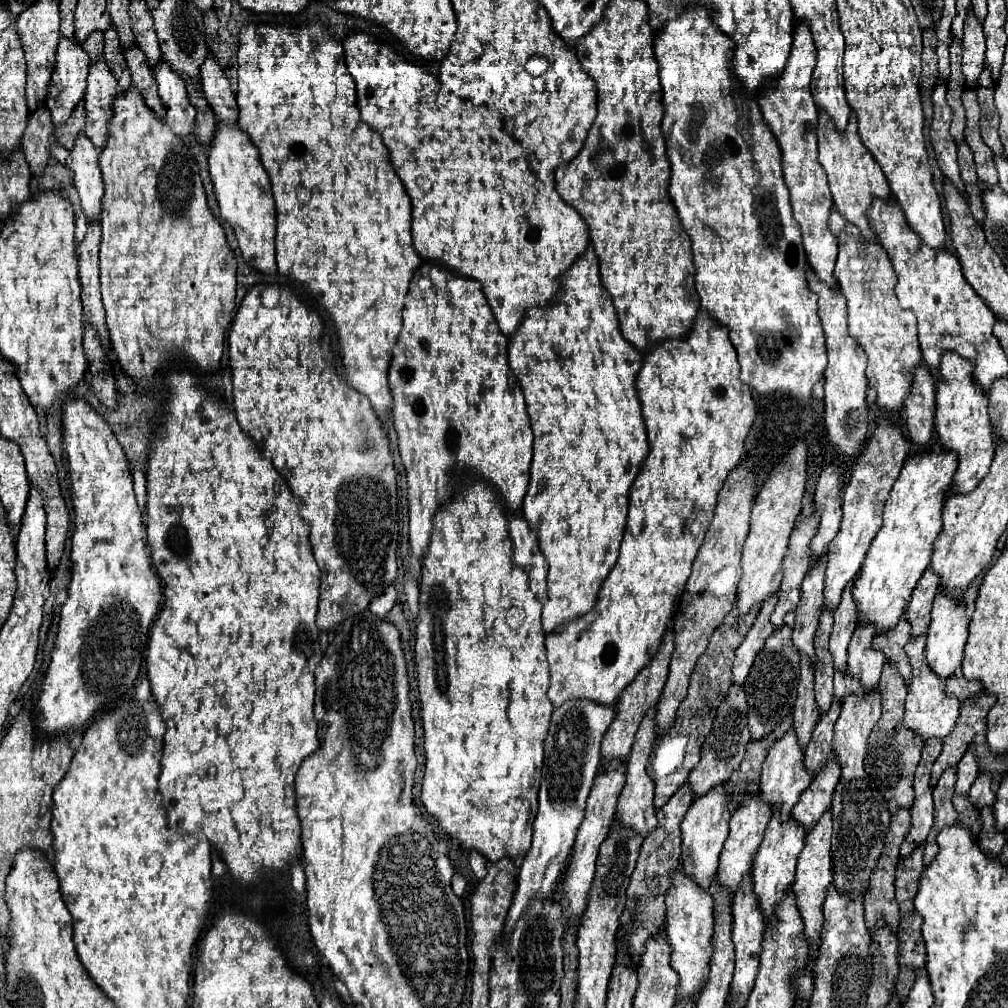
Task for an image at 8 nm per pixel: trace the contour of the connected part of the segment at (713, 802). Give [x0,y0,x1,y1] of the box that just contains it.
[682,784,730,890]

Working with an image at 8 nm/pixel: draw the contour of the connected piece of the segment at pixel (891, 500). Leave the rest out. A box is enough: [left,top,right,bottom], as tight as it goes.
[852,450,958,632]

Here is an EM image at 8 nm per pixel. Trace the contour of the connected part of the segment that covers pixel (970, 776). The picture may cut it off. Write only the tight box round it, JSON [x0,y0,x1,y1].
[956,746,978,794]

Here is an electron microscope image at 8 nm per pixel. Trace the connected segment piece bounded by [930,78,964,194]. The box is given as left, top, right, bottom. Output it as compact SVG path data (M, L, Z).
M942 78L936 80L932 104L934 104L934 118L932 118L932 126L930 126L930 142L936 150L938 166L940 166L942 174L950 182L954 182L954 186L964 194L964 184L960 180L958 160L956 160L956 142L948 132L950 120L952 120L952 110L946 102L946 80L942 80Z

